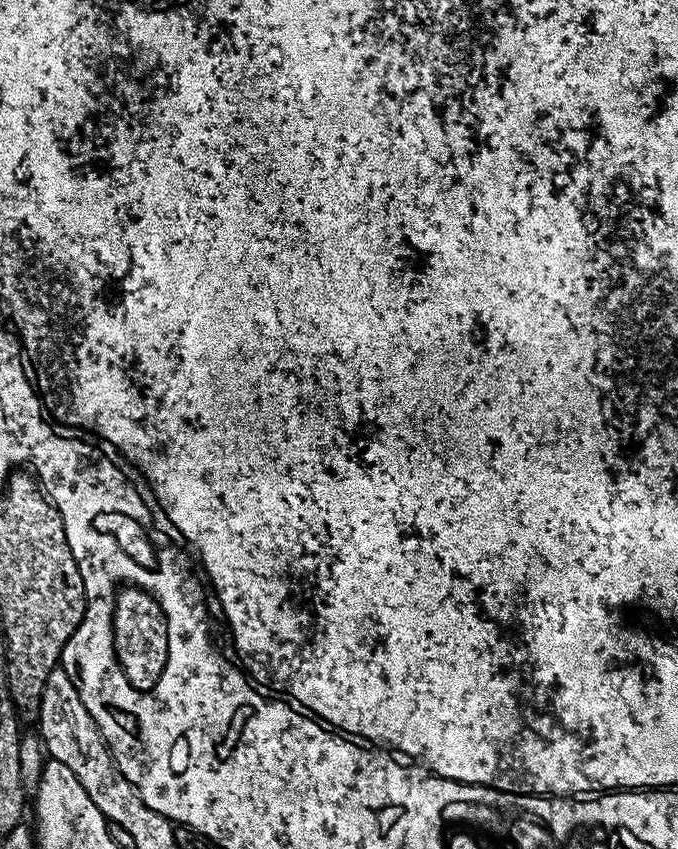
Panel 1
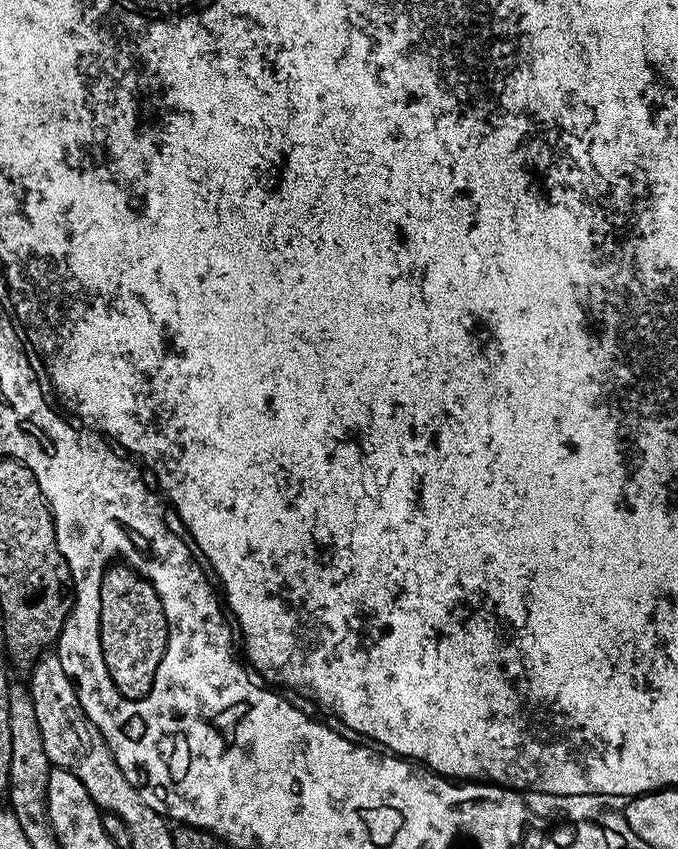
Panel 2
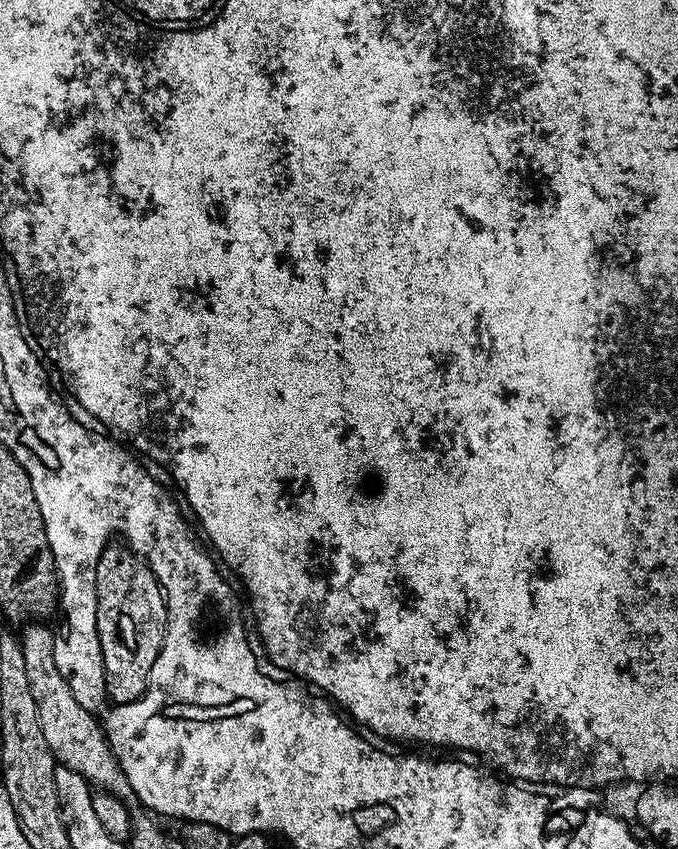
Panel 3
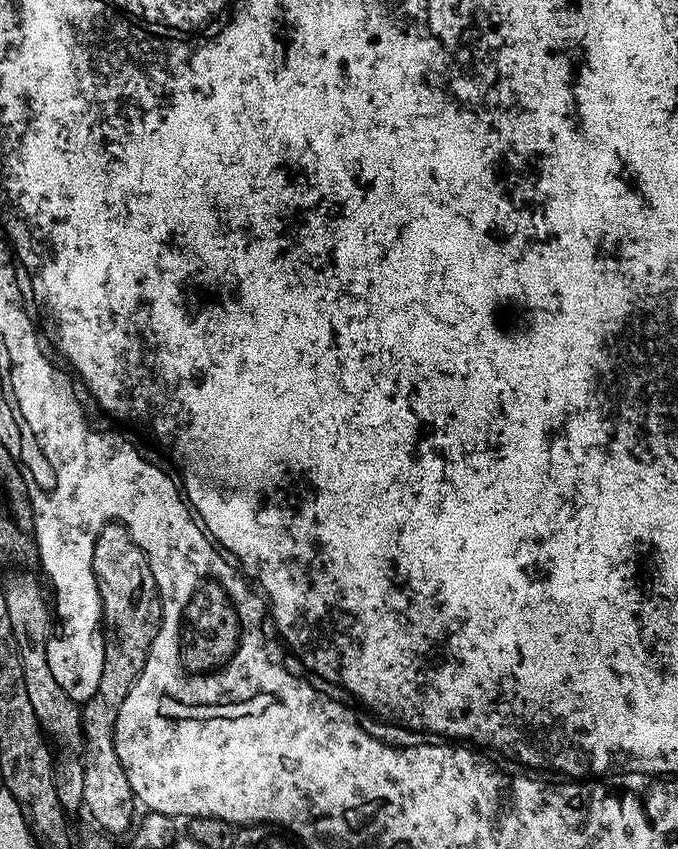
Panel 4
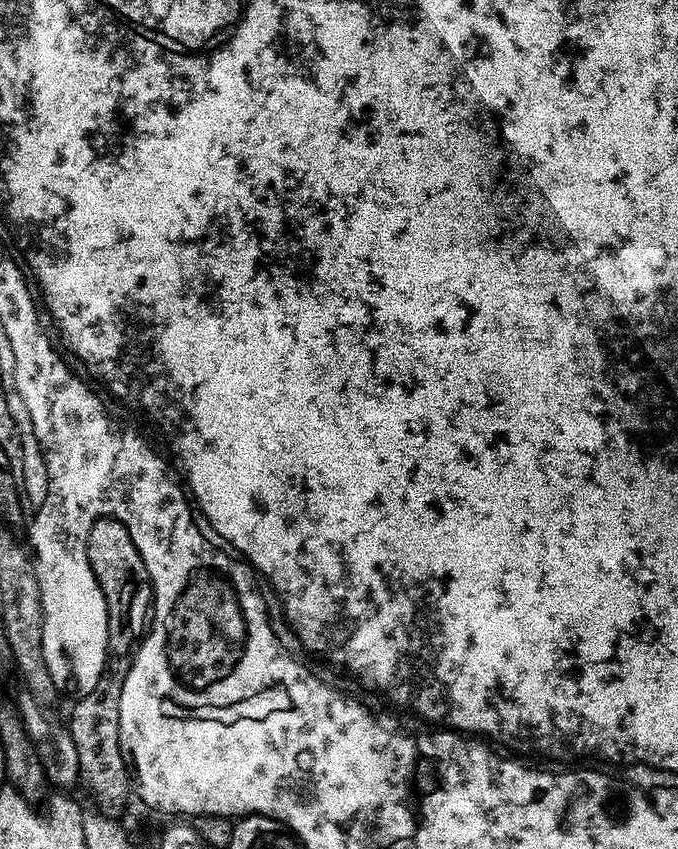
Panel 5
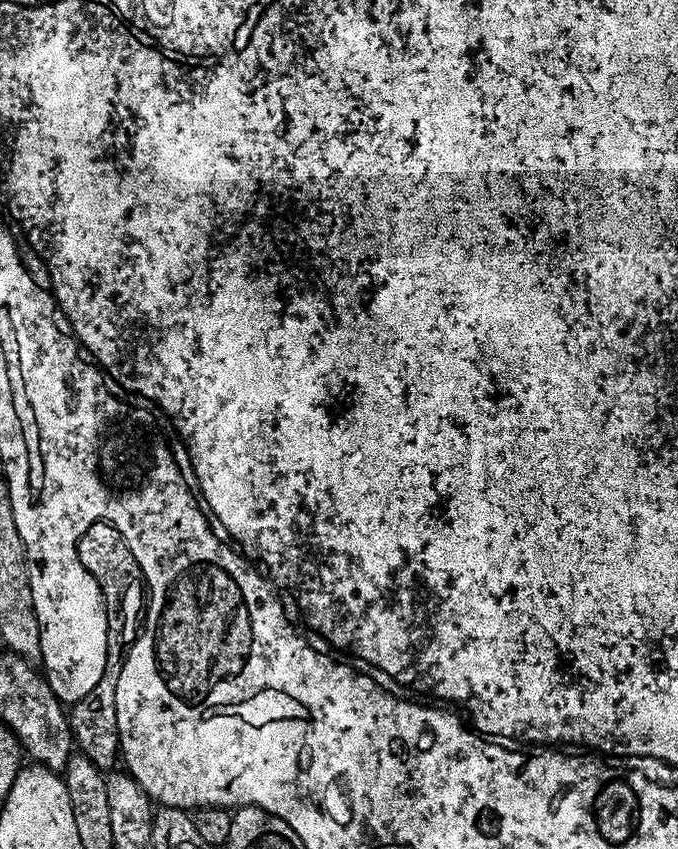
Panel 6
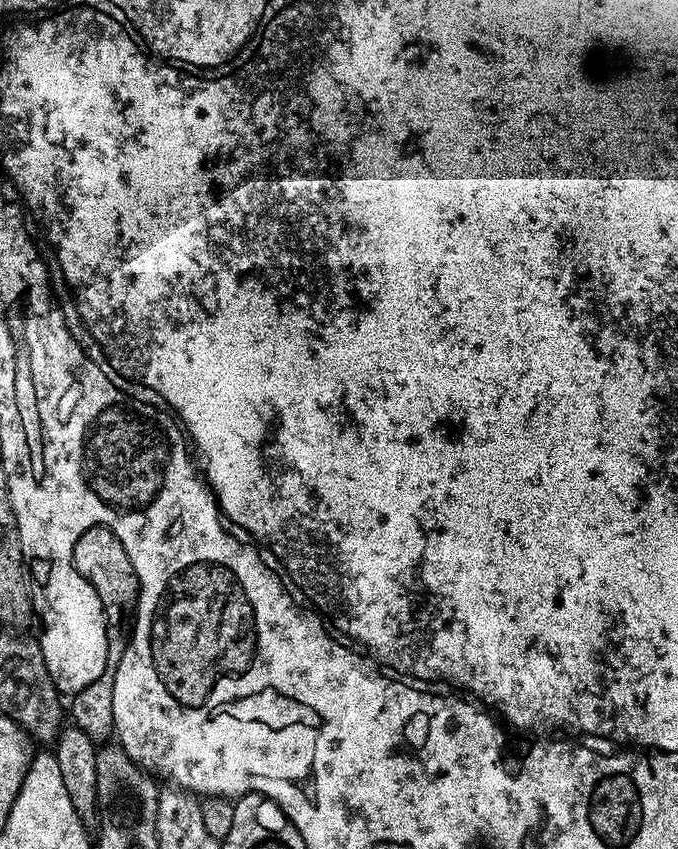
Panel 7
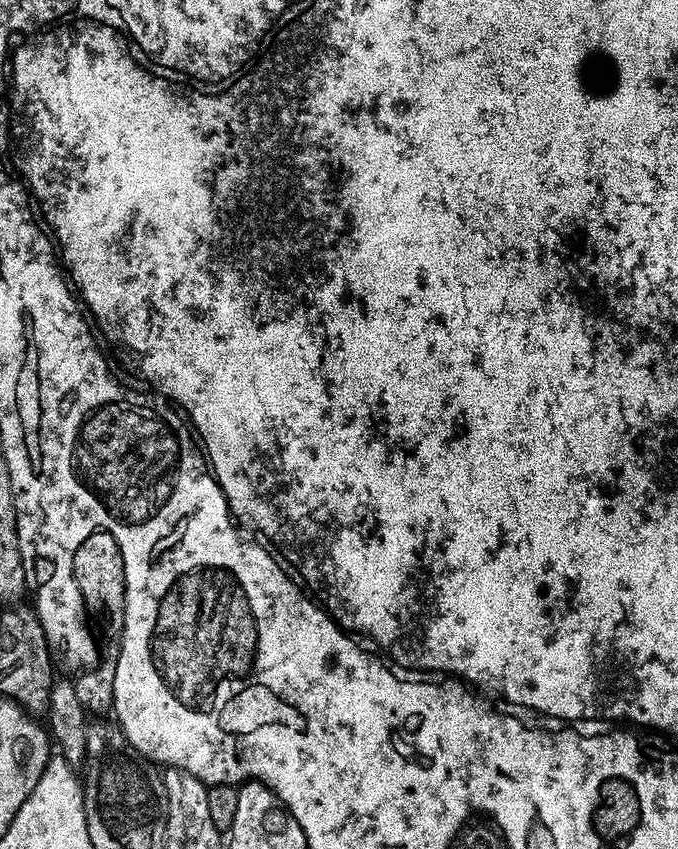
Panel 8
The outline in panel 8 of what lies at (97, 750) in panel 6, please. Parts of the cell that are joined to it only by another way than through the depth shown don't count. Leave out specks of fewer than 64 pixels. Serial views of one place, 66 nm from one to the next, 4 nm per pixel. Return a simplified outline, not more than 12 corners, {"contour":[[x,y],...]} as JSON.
{"contour":[[110,533],[74,554],[85,609],[100,623],[95,666],[75,677],[85,713],[113,711],[124,632],[124,563]]}

